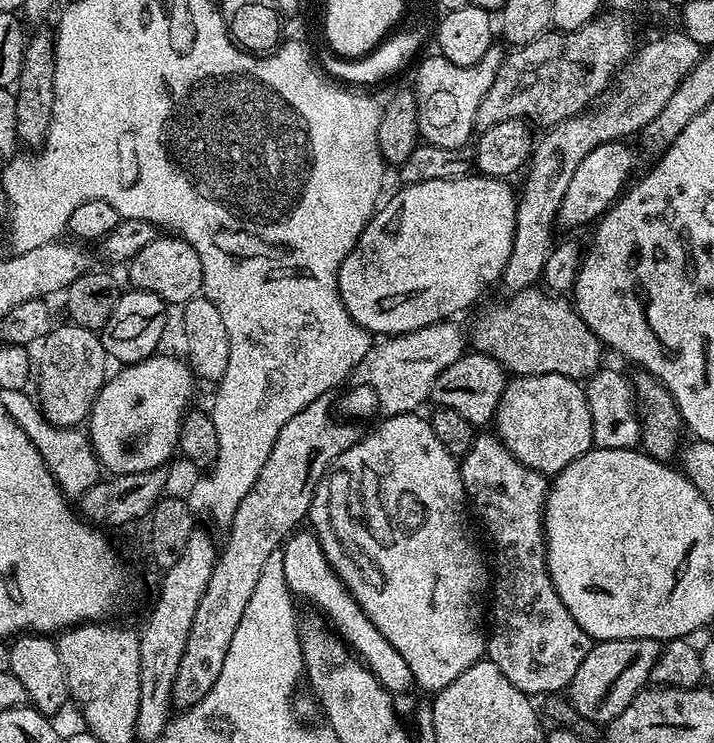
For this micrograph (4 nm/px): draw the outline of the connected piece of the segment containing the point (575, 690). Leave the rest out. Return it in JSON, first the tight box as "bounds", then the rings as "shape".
{"bounds":[566,638,661,726],"shape":[[[622,638],[593,643],[592,649],[582,658],[582,666],[574,674],[566,689],[566,696],[581,721],[593,720],[600,726],[608,725],[632,699],[652,680],[654,662],[660,656],[661,641],[650,638]]]}

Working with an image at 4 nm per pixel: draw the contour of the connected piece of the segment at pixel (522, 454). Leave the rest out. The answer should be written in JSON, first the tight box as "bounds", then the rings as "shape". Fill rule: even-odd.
{"bounds":[494,374,592,478],"shape":[[[534,374],[533,376],[512,376],[504,388],[502,398],[496,407],[494,435],[510,450],[522,466],[530,466],[535,472],[544,473],[551,478],[570,462],[582,458],[592,447],[592,427],[590,408],[586,406],[586,394],[577,381],[562,374]]]}

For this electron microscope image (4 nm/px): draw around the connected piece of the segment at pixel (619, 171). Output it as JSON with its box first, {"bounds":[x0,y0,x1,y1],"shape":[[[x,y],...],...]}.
{"bounds":[560,142,632,228],"shape":[[[624,142],[603,144],[590,150],[590,154],[586,154],[586,158],[578,162],[578,170],[574,170],[574,178],[570,178],[570,186],[566,186],[566,194],[560,203],[560,224],[564,223],[568,228],[580,228],[588,223],[591,225],[599,221],[620,199],[629,183],[628,175],[632,172],[632,152],[626,145]]]}

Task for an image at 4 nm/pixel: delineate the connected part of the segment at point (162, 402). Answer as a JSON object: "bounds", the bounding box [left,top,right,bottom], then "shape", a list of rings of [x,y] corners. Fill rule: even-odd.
{"bounds":[86,354,192,475],"shape":[[[153,354],[107,377],[86,421],[88,439],[109,473],[138,475],[165,467],[180,443],[180,421],[192,396],[192,369],[176,356]]]}

